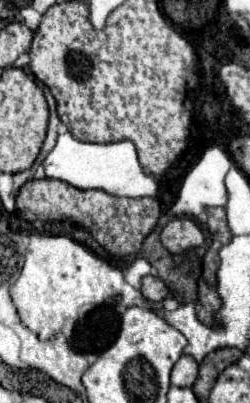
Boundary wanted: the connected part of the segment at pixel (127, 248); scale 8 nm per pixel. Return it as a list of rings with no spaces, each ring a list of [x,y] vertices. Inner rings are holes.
[[[28,180],[18,196],[16,196],[18,210],[26,216],[26,220],[62,220],[70,218],[82,228],[90,230],[94,240],[114,256],[128,256],[136,254],[144,242],[144,238],[154,230],[160,218],[160,204],[156,198],[118,198],[110,196],[102,190],[78,190],[62,180]],[[152,220],[152,224],[150,224]]]

